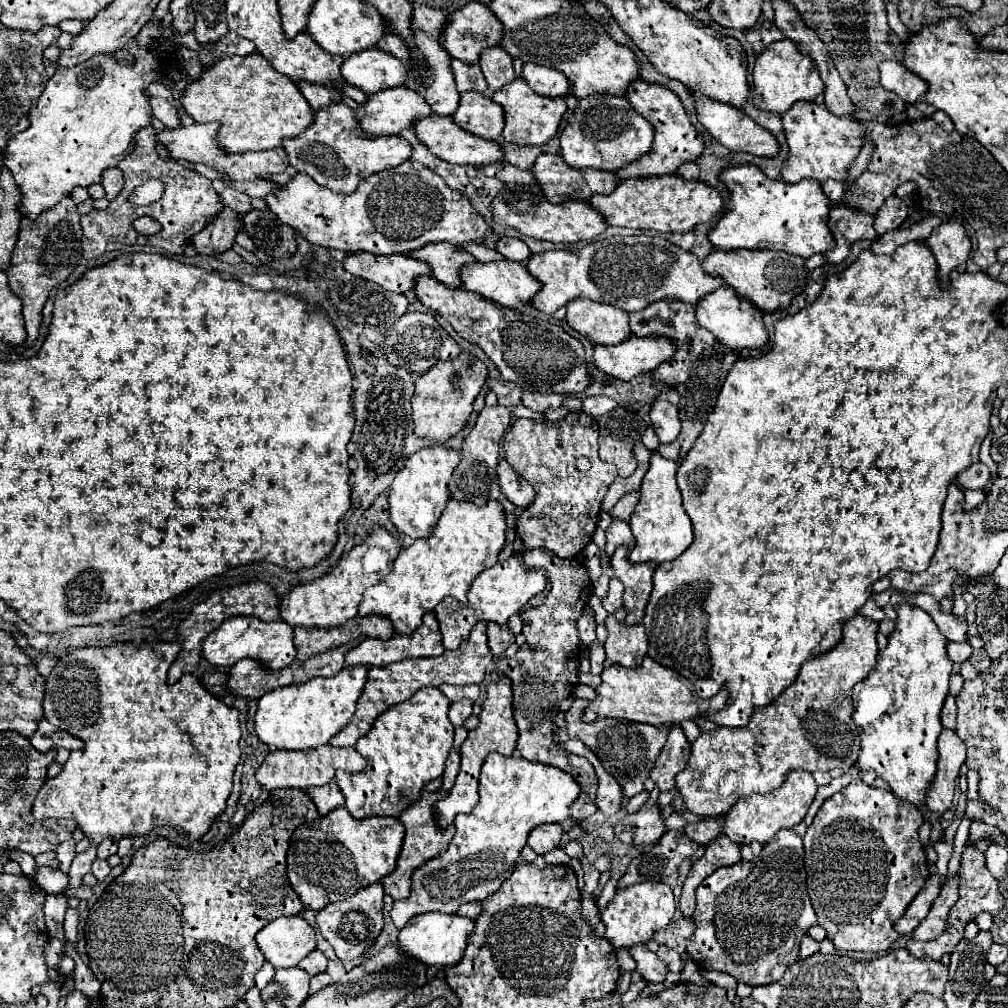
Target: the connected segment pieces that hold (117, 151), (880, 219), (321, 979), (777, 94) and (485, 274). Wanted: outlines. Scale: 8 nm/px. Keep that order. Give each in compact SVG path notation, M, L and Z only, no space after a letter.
M132 42L126 46L126 50L134 54L136 64L122 66L110 58L110 54L98 54L70 70L58 70L30 112L30 128L10 138L4 152L4 166L12 172L22 194L22 200L18 204L20 216L34 220L38 214L54 208L54 204L58 204L62 198L68 198L76 186L90 188L92 184L100 184L102 172L116 168L118 162L132 152L134 134L150 124L152 110L144 88L150 82L164 82L168 88L174 86L162 68L170 62L170 56L154 56L154 50L140 50Z
M890 196L876 212L874 218L874 230L878 236L882 236L888 230L896 230L902 226L902 222L908 216L908 206L898 198L898 196Z
M326 972L324 974L318 974L318 976L312 976L312 980L310 980L310 994L318 992L318 990L330 986L330 984L332 984L332 978Z
M788 38L778 40L768 48L764 48L764 52L754 60L752 78L754 78L756 108L764 112L776 112L776 114L784 114L798 100L806 100L806 102L814 100L824 90L824 84L818 78L818 70L814 68L812 60L800 54L794 42L790 42Z
M496 260L496 262L486 262L486 264L470 262L470 264L462 266L460 282L466 290L478 292L484 298L488 298L496 304L502 304L506 308L512 308L518 304L528 304L532 300L532 296L540 290L540 284L536 282L536 278L526 274L526 266L522 262L514 262L514 260Z

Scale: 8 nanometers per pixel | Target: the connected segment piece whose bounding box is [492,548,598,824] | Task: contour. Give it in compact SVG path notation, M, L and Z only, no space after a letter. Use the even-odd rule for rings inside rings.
M536 548L524 552L524 562L534 564L536 568L544 568L546 578L550 580L550 592L546 600L534 608L520 614L522 618L522 634L526 636L524 646L512 656L512 658L500 658L494 664L492 676L506 674L512 680L514 688L514 720L518 724L520 736L516 750L526 760L542 762L556 766L560 770L566 770L574 776L574 780L580 784L582 794L574 800L574 806L570 806L570 822L582 824L586 818L590 818L598 808L594 804L596 800L596 774L594 768L586 758L578 758L568 754L564 748L554 744L552 740L552 718L556 706L572 696L574 686L578 686L578 656L580 656L580 638L576 630L576 620L582 616L584 606L588 604L592 582L588 578L588 570L578 560L562 560L556 554Z

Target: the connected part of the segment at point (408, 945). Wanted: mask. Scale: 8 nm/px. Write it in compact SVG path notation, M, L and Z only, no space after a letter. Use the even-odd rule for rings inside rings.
M442 912L418 914L408 922L406 930L400 930L398 946L406 954L422 960L426 966L454 966L462 960L468 938L474 934L474 926L476 920L470 920L460 914L442 914Z

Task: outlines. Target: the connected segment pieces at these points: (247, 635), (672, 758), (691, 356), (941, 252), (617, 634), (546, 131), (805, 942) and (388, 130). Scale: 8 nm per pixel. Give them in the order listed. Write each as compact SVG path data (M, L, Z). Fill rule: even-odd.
M234 616L226 618L222 626L218 626L204 642L202 642L202 658L214 666L230 668L242 658L250 658L258 662L260 666L266 666L270 670L280 670L294 662L296 658L296 646L292 642L292 626L276 620L276 622L264 622L250 616Z
M674 726L674 730L670 730L670 734L668 734L668 740L666 740L660 756L654 762L654 768L650 770L650 780L662 792L672 790L676 786L674 778L686 766L688 756L690 756L690 744L688 744L682 728Z
M662 300L662 302L654 302L650 304L646 310L634 312L630 314L630 330L634 336L656 336L656 338L668 338L672 340L676 352L670 360L666 360L666 364L660 364L654 372L652 378L668 384L668 386L678 386L682 384L688 376L690 376L690 368L692 362L696 362L704 350L712 348L716 338L714 334L710 334L706 328L698 326L696 322L696 314L694 314L694 306L686 304L686 302L670 302L670 300Z
M956 216L950 222L944 222L942 226L934 228L932 234L924 240L924 244L932 250L938 262L938 280L942 288L948 288L950 272L958 264L966 262L970 254L970 240L966 236L962 220Z
M618 608L604 620L608 638L604 642L606 658L626 668L638 668L648 650L648 638L642 624L626 626L626 610Z
M516 78L510 84L506 84L500 90L496 90L490 98L504 108L504 118L506 118L504 134L502 134L504 140L520 144L520 146L526 146L526 144L536 144L536 146L546 144L556 134L556 130L560 126L560 120L562 120L564 112L568 110L564 98L540 96L520 78Z
M808 934L802 938L802 942L800 942L800 958L808 958L808 956L812 956L812 954L816 954L818 952L818 942L816 940L812 940Z
M404 86L388 88L366 98L354 112L358 126L372 136L394 136L414 124L416 118L430 116L424 98Z

